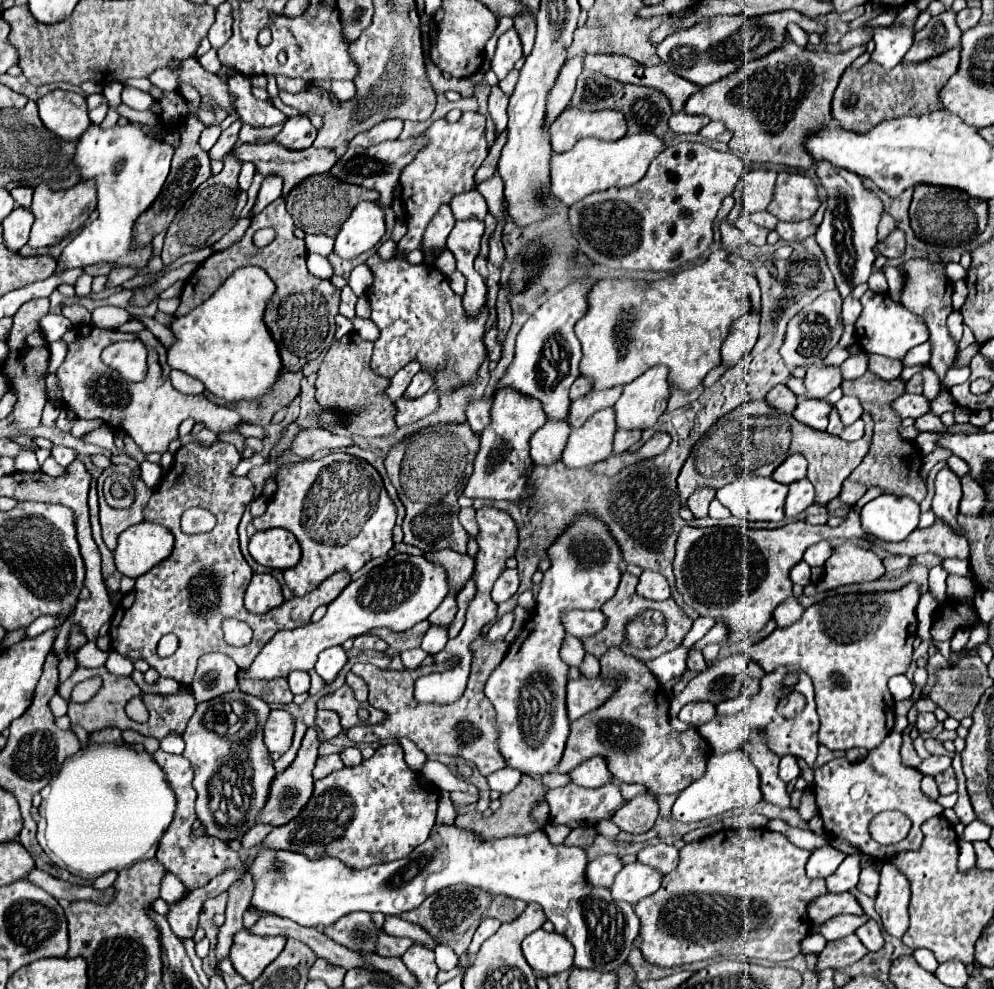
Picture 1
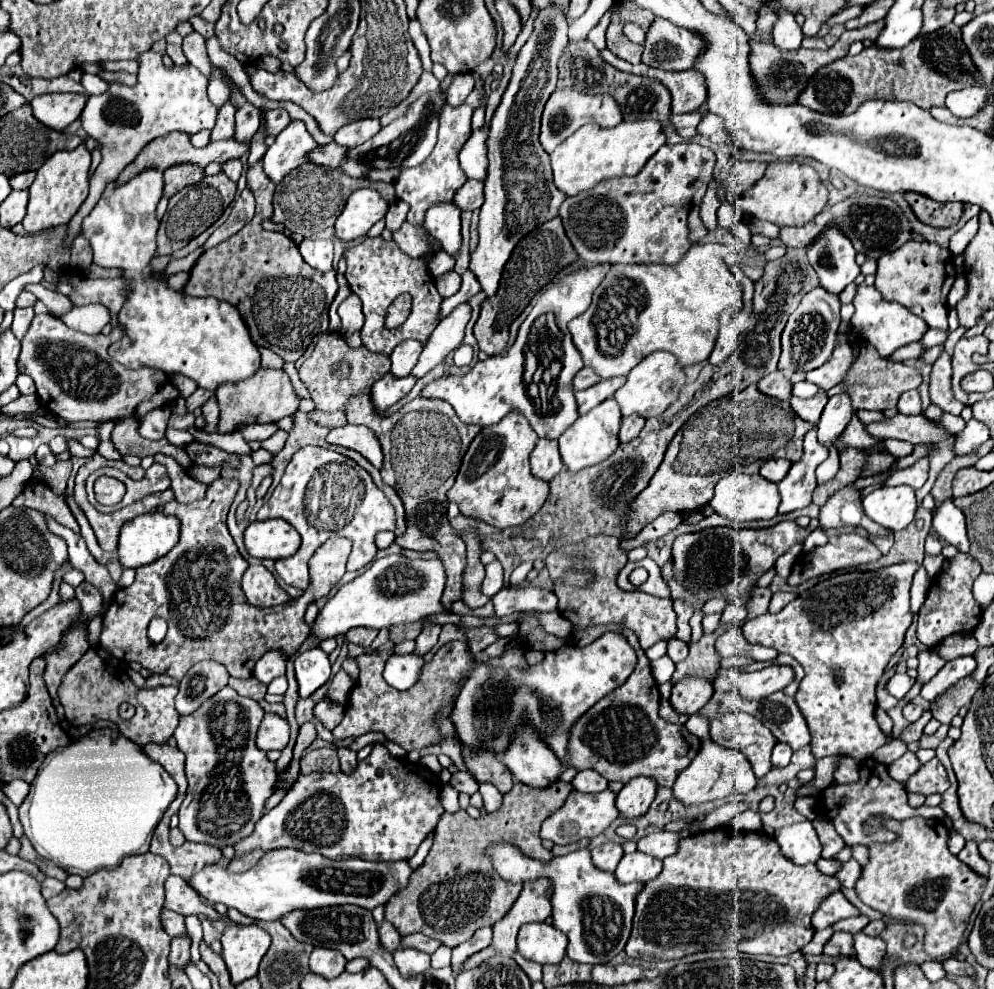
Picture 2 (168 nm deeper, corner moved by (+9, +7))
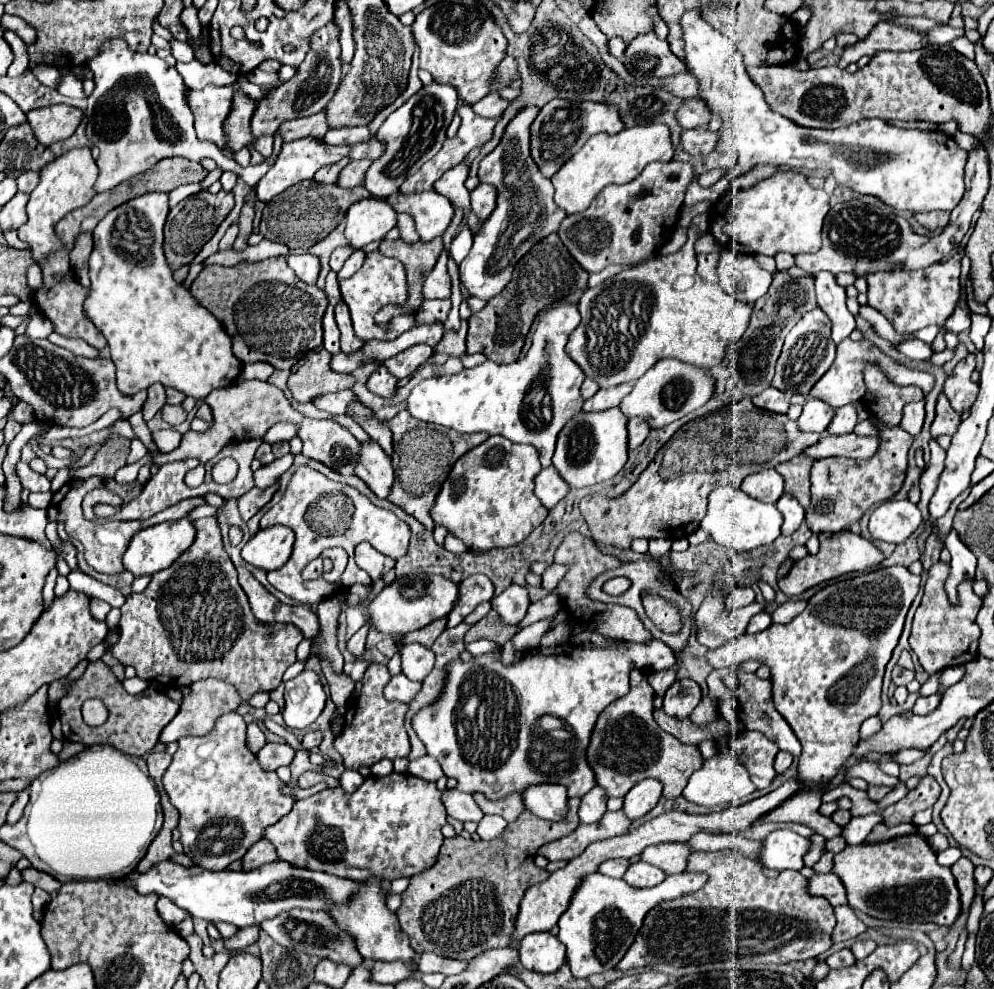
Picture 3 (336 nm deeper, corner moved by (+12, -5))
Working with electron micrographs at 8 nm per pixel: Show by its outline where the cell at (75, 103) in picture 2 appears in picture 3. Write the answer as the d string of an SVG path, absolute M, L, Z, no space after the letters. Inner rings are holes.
M53 105L27 113L27 121L41 141L41 145L51 145L63 141L75 133L83 119L83 111L69 105Z

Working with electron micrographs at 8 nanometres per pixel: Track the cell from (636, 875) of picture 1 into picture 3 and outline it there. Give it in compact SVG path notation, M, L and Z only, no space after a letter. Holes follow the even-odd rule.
M637 861L637 863L631 863L629 869L625 871L623 879L627 885L631 887L655 887L659 885L667 875L657 869L655 865L649 865L645 861Z

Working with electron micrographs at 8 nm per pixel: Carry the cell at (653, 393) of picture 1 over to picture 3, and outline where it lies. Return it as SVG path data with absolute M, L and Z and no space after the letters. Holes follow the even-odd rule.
M661 359L657 361L643 377L637 379L633 391L621 401L619 409L625 417L643 417L651 429L665 427L683 415L695 411L705 405L713 393L713 379L705 369L681 363L677 359Z

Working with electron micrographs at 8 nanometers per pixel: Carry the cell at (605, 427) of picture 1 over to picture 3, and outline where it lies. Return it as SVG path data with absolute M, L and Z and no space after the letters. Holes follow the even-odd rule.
M619 407L603 413L577 413L559 433L553 467L569 487L591 487L615 477L627 461L627 417Z

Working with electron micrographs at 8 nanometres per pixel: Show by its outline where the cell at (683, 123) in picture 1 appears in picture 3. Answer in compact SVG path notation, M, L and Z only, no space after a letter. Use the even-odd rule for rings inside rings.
M703 127L687 129L681 133L681 147L689 155L711 153L715 149L715 141L717 141L717 133L711 133Z

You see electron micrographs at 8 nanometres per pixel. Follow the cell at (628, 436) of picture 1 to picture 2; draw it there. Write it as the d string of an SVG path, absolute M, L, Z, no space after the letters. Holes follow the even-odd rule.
M632 415L632 417L624 417L622 419L622 427L620 427L620 443L628 443L634 437L638 437L638 433L644 427L644 417L640 415Z

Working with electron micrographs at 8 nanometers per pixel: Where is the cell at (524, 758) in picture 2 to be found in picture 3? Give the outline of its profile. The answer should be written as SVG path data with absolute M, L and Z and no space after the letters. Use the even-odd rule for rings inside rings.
M531 785L521 795L525 807L541 819L561 821L567 813L567 789L563 785Z

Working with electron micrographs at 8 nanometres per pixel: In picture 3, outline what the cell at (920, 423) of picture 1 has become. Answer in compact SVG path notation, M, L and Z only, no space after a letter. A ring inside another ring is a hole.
M855 433L847 435L827 435L819 439L815 445L803 451L803 455L813 459L825 459L825 457L855 457L855 459L869 459L877 453L881 445L881 437L861 437Z

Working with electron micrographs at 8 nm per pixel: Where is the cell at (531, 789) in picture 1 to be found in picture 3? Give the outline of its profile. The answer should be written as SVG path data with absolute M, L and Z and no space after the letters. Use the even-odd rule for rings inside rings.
M579 797L569 799L567 803L569 811L563 821L543 821L535 817L531 811L523 811L515 821L511 821L505 831L493 839L493 841L475 841L475 839L463 839L461 835L455 835L453 839L445 839L441 845L441 851L437 855L437 861L431 869L425 869L423 873L411 877L411 883L405 893L401 893L401 907L397 909L397 919L401 929L409 935L411 947L415 953L431 951L449 959L469 959L481 951L495 949L495 947L507 947L515 917L519 911L519 901L527 887L545 881L551 873L547 869L541 869L535 865L535 853L541 845L555 841L567 833L571 833L579 825L577 807Z

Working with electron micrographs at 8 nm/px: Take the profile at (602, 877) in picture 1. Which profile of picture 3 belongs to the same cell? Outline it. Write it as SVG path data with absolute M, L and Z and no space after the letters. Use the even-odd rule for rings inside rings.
M607 859L599 865L599 873L607 875L607 877L623 877L627 867L629 867L627 859Z

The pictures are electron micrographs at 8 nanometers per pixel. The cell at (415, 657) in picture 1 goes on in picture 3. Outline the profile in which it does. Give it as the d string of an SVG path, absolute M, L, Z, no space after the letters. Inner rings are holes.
M399 673L399 675L391 677L391 681L387 683L387 687L383 689L383 695L389 701L411 703L419 691L421 691L421 683L419 681L411 681L403 673Z

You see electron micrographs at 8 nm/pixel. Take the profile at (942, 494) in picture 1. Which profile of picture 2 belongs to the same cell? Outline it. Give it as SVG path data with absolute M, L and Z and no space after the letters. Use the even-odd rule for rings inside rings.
M944 501L944 505L934 511L932 529L942 539L952 543L958 551L962 551L962 553L970 551L970 541L968 541L968 535L966 535L964 513L952 501Z

